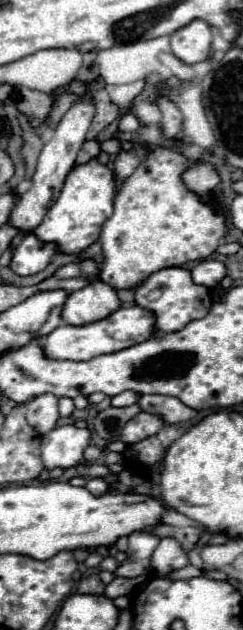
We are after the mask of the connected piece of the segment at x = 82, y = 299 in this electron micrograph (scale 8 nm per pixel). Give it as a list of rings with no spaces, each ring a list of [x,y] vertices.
[[[92,280],[86,288],[70,292],[62,306],[62,320],[72,326],[84,326],[86,322],[98,322],[120,308],[116,290],[106,282]]]

